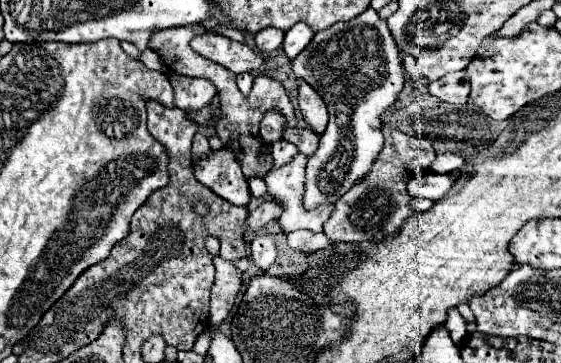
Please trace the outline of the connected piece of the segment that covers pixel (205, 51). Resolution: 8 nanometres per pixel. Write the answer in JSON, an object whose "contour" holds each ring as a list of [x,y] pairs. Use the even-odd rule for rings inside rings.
{"contour":[[[214,32],[196,36],[192,40],[192,48],[198,54],[226,66],[234,74],[236,74],[236,70],[244,70],[244,72],[266,70],[266,58],[262,58],[260,52],[248,48],[246,44],[240,44],[240,42],[234,42],[220,34],[214,34]]]}

